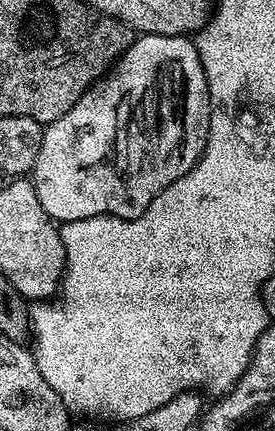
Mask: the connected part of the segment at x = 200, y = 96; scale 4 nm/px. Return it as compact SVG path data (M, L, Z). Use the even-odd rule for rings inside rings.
M139 35L131 43L129 50L114 61L110 71L79 98L76 106L72 106L72 110L68 110L68 114L56 118L56 122L45 125L40 142L40 154L32 169L32 183L36 190L36 198L40 198L40 206L44 206L50 219L55 222L76 222L80 218L96 218L97 216L115 216L125 220L135 220L140 214L144 214L144 210L148 210L156 194L172 186L172 182L184 178L184 174L188 174L188 170L196 166L196 162L206 148L209 129L210 95L206 85L206 75L198 57L197 43L184 36Z

